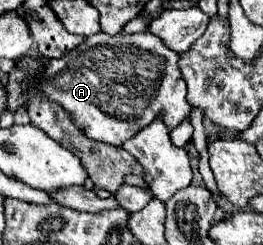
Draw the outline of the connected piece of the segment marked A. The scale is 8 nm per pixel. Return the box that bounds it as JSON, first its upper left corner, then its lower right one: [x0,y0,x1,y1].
[36,31,190,145]

